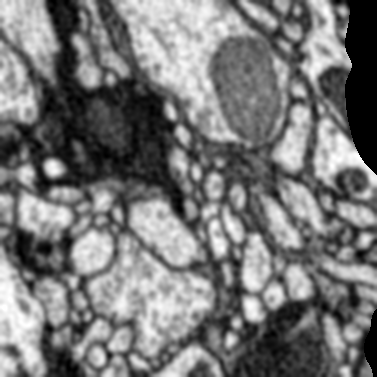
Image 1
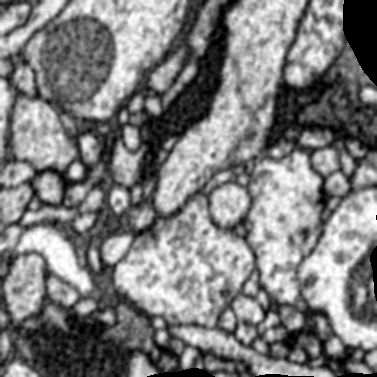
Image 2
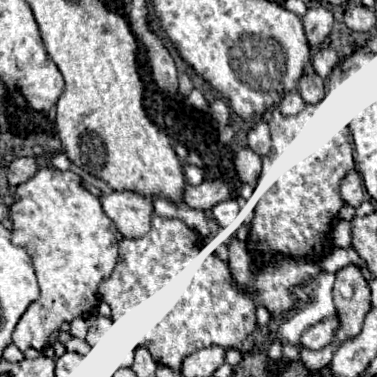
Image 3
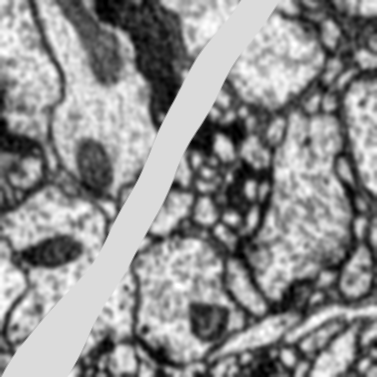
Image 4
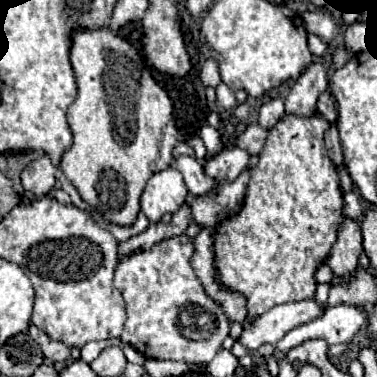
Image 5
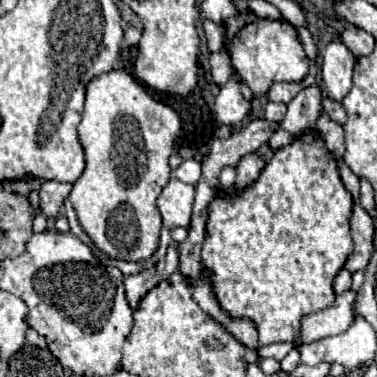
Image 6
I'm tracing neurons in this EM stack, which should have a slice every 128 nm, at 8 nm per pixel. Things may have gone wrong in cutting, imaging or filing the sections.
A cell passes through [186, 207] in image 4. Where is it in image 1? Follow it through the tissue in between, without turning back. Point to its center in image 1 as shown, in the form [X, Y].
[94, 253]

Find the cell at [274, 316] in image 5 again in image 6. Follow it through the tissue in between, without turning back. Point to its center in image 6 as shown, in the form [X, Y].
[333, 321]

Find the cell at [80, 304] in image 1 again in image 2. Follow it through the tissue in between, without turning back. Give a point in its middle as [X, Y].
[251, 288]

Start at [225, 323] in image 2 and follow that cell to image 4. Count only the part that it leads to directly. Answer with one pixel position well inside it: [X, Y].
[144, 373]

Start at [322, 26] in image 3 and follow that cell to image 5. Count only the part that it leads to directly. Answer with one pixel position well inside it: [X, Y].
[301, 100]

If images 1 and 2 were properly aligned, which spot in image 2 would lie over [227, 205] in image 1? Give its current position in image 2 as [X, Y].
[102, 180]

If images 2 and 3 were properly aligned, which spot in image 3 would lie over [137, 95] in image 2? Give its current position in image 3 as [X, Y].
[206, 103]

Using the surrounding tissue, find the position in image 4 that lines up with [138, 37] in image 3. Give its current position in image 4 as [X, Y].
[134, 41]

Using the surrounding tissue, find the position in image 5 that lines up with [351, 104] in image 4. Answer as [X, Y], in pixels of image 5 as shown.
[347, 102]

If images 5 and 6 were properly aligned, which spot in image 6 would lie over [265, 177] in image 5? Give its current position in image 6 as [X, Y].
[273, 186]

